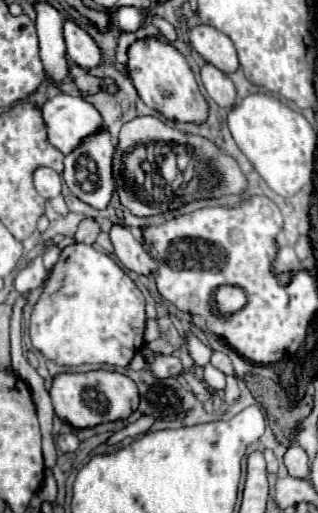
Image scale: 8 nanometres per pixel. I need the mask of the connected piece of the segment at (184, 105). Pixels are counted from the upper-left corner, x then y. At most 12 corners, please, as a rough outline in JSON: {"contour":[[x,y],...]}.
{"contour":[[148,37],[128,49],[140,99],[200,125],[208,101],[178,49]]}

